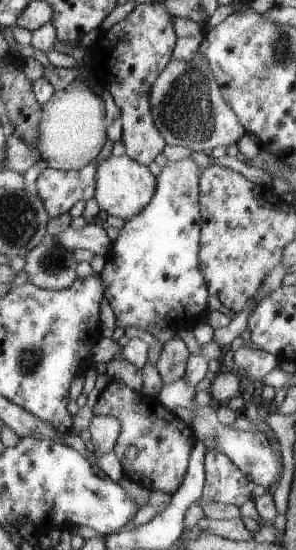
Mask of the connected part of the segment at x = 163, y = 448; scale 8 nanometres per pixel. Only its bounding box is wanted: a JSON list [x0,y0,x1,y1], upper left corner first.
[92,380,195,493]

